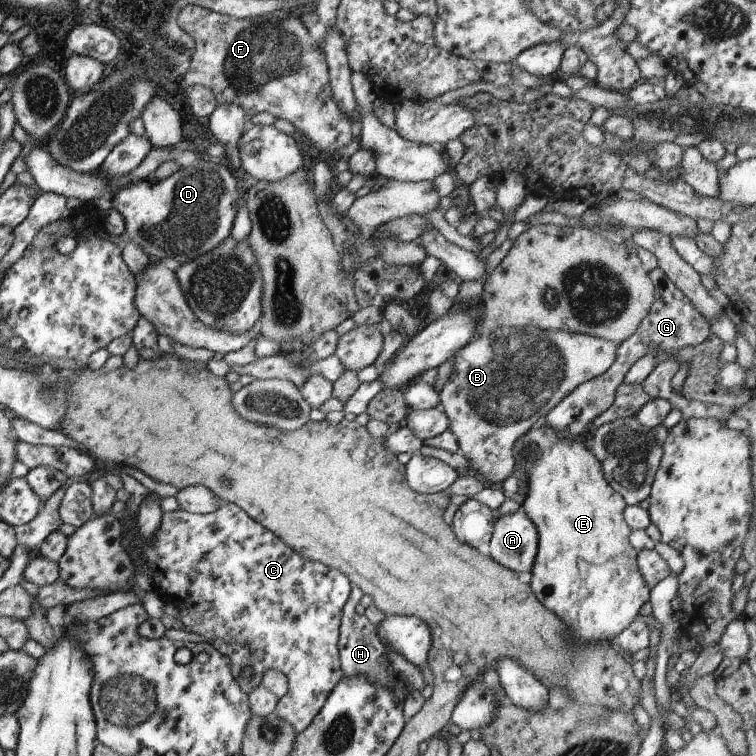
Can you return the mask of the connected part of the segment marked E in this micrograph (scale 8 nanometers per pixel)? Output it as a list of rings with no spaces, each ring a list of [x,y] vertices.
[[[542,422],[532,428],[515,442],[511,452],[515,463],[527,472],[527,493],[520,506],[533,522],[538,539],[530,571],[530,592],[563,622],[575,647],[596,643],[607,645],[639,618],[639,609],[650,592],[638,572],[637,553],[628,542],[630,529],[622,516],[626,503],[602,478],[603,466],[583,445],[580,436],[569,439],[547,429]]]

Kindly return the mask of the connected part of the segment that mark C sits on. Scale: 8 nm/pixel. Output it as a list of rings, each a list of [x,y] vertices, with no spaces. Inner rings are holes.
[[[116,500],[111,506],[111,514],[118,518],[119,524],[121,524],[121,546],[126,550],[126,553],[129,554],[129,547],[127,543],[132,541],[132,546],[135,546],[136,551],[142,552],[144,560],[147,562],[142,569],[145,573],[149,575],[151,579],[151,588],[153,592],[161,597],[165,602],[171,602],[175,608],[179,611],[179,620],[183,624],[183,628],[188,632],[193,632],[199,636],[204,636],[207,643],[215,647],[215,650],[218,650],[222,655],[227,656],[231,669],[231,676],[235,679],[235,684],[245,692],[247,695],[248,692],[251,692],[253,688],[257,688],[261,684],[261,676],[263,672],[267,670],[275,670],[275,672],[280,672],[286,678],[287,692],[281,696],[276,704],[276,709],[274,710],[275,714],[282,718],[295,732],[301,732],[304,728],[309,726],[309,723],[315,714],[321,710],[329,692],[333,690],[333,686],[341,680],[341,676],[344,676],[340,671],[339,663],[339,652],[337,650],[337,641],[339,640],[339,625],[341,624],[341,611],[345,602],[347,602],[348,596],[350,594],[350,582],[348,578],[341,574],[338,570],[333,570],[332,568],[327,568],[323,566],[323,563],[313,562],[308,558],[303,558],[299,556],[294,550],[291,550],[288,546],[285,546],[279,538],[274,534],[271,534],[269,530],[264,529],[257,521],[249,518],[243,510],[238,506],[235,506],[233,503],[224,503],[221,504],[217,510],[207,514],[199,513],[188,513],[177,509],[171,512],[162,512],[159,526],[157,530],[153,532],[151,536],[151,542],[143,542],[139,532],[137,532],[137,522],[135,522],[135,516],[133,516],[133,526],[132,530],[125,536],[124,529],[121,522],[121,514],[124,508],[125,502]],[[251,666],[251,678],[249,680],[243,680],[241,674],[245,668]]]

